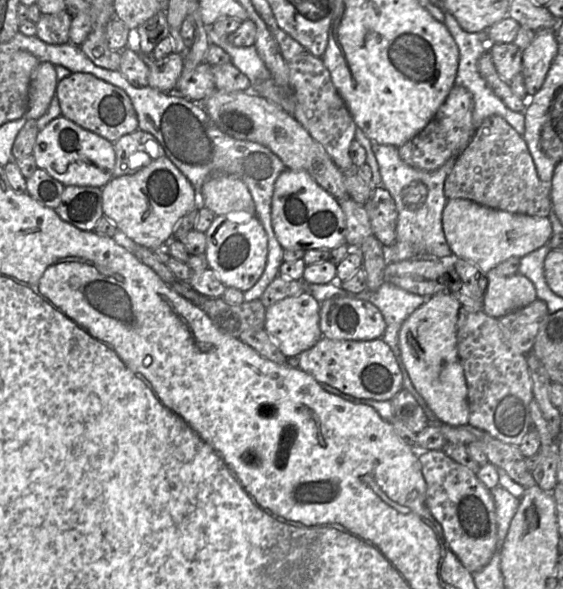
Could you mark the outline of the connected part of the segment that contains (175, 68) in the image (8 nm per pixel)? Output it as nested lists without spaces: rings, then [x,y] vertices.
[[[175,52],[157,60],[154,66],[149,68],[149,86],[163,93],[177,93],[175,89],[182,74],[183,66],[184,59]]]

